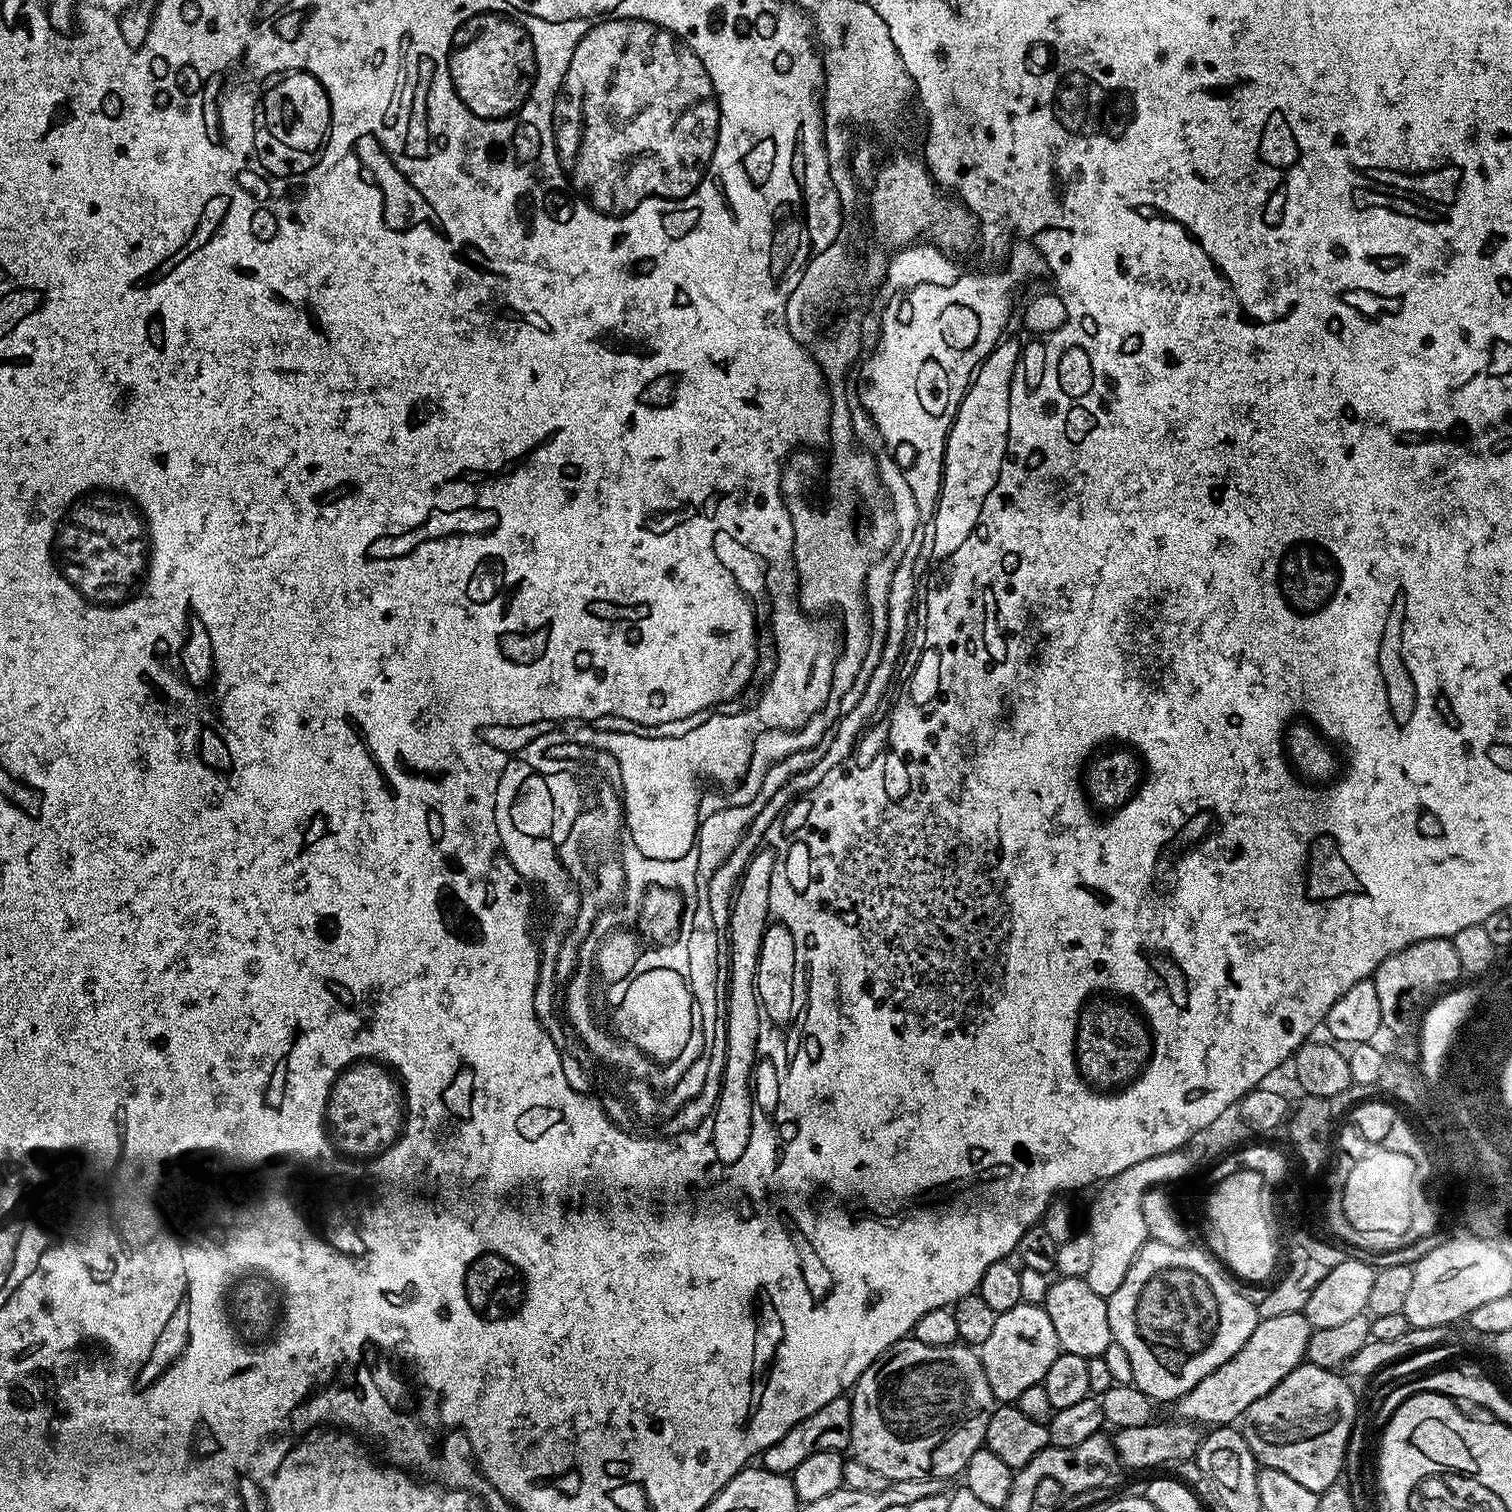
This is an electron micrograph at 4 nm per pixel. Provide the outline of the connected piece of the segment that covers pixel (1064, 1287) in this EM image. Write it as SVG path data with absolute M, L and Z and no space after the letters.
M1060 1276L1056 1280L1053 1279L1049 1283L1042 1307L1046 1310L1046 1314L1050 1314L1050 1322L1058 1333L1058 1342L1063 1351L1091 1358L1103 1356L1104 1351L1114 1343L1110 1330L1107 1299L1094 1294L1085 1277Z

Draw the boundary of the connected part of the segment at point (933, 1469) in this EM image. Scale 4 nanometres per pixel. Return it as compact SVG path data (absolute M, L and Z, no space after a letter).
M915 1338L899 1340L879 1356L856 1379L850 1392L852 1402L852 1443L850 1452L870 1470L878 1470L889 1482L894 1480L938 1480L959 1477L970 1458L985 1447L986 1426L992 1417L994 1397L979 1355L963 1343L926 1346Z

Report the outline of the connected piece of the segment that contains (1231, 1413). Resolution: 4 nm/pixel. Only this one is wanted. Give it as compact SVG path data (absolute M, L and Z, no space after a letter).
M1303 1312L1278 1314L1278 1318L1260 1320L1254 1334L1246 1338L1242 1350L1238 1350L1234 1358L1218 1366L1218 1370L1206 1374L1206 1378L1202 1378L1194 1390L1175 1401L1175 1415L1197 1426L1235 1425L1247 1408L1258 1402L1258 1398L1270 1394L1270 1390L1274 1390L1274 1386L1278 1386L1286 1374L1305 1363L1313 1331L1311 1322L1304 1317Z

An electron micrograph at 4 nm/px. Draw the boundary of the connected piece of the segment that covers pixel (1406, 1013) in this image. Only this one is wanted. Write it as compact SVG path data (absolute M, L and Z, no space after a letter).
M1439 936L1438 938L1426 938L1422 942L1414 942L1402 950L1398 950L1394 954L1390 954L1390 958L1386 958L1381 964L1377 966L1374 977L1376 981L1376 989L1378 990L1378 1003L1382 1005L1383 1027L1387 1029L1387 1031L1389 1028L1389 1030L1392 1031L1396 1036L1408 1036L1411 1034L1411 1032L1419 1033L1424 1022L1426 1011L1428 1011L1431 1005L1435 1003L1439 997L1443 996L1446 990L1451 989L1453 985L1457 983L1455 980L1458 979L1459 976L1462 976L1462 969L1460 967L1460 963L1458 962L1458 950L1454 950L1451 939L1445 938L1443 936Z

